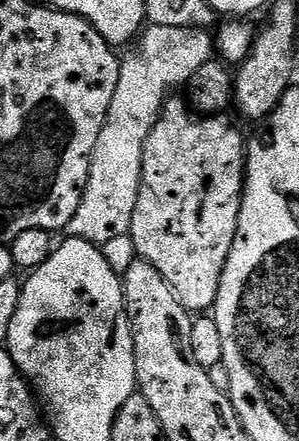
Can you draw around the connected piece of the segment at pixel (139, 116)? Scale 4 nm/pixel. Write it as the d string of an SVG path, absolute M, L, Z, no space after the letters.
M165 24L147 25L133 47L135 50L127 58L121 59L120 80L116 80L116 92L112 95L112 104L108 108L104 128L100 128L100 140L96 140L96 148L92 152L90 175L82 193L80 208L68 227L69 237L88 240L102 248L108 240L116 240L116 236L129 234L132 212L136 212L138 189L142 183L144 146L148 136L158 123L166 99L171 97L172 92L177 91L174 89L177 86L185 87L192 80L192 76L196 76L197 70L215 57L216 38L210 33L209 29L167 28Z

